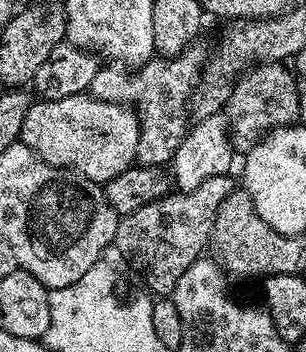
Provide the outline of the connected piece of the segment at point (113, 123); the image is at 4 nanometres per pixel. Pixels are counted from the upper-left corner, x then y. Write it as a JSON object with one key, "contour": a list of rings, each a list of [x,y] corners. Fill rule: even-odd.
{"contour":[[[86,94],[29,106],[23,111],[17,139],[46,168],[71,173],[86,182],[105,182],[131,163],[136,132],[113,107],[100,105]]]}

